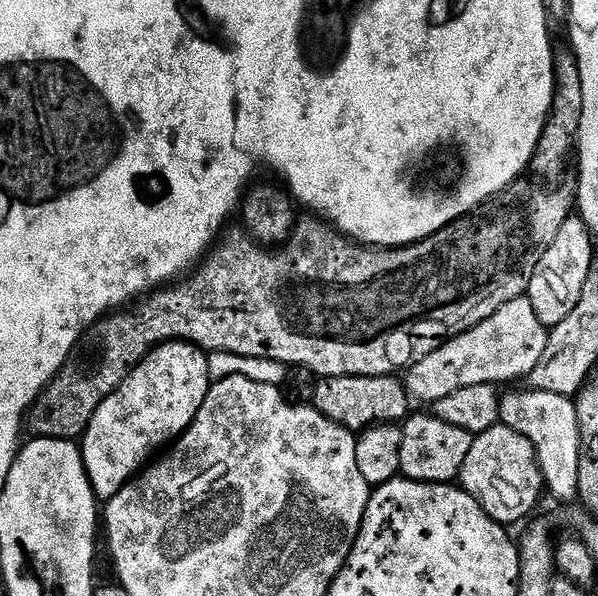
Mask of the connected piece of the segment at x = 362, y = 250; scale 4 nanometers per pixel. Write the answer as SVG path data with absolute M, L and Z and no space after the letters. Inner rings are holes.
M519 181L513 188L505 191L500 200L479 209L473 216L461 218L458 222L453 222L451 226L445 226L439 234L433 234L431 238L425 238L423 242L416 242L413 246L367 248L347 238L345 234L338 233L335 227L321 220L314 220L311 226L299 225L294 237L283 248L267 248L261 244L255 244L249 237L242 238L239 242L223 241L213 251L209 261L201 267L202 274L195 273L193 275L195 278L191 282L186 282L183 286L175 285L173 288L159 289L157 292L151 293L141 304L138 304L143 304L143 306L135 305L125 312L115 313L98 323L93 331L94 339L92 339L93 334L89 339L91 342L90 347L86 350L86 355L78 363L75 361L69 367L68 372L55 378L52 388L47 389L38 399L36 403L36 414L38 410L37 433L44 438L81 439L90 427L90 421L93 420L94 413L100 408L100 404L104 404L104 400L108 400L108 396L112 396L119 390L130 377L130 373L166 342L191 342L194 346L207 352L219 350L219 355L222 356L239 354L245 358L276 360L287 368L303 366L304 369L319 374L317 377L322 380L343 378L344 376L384 376L385 374L394 376L399 372L409 371L411 366L415 366L420 360L424 360L434 350L437 350L441 343L452 338L459 338L464 332L476 328L484 320L488 320L493 314L500 312L500 308L504 308L504 304L523 297L529 291L536 268L540 264L540 260L544 260L544 252L548 252L548 248L552 248L552 240L556 240L556 232L560 232L560 228L564 228L564 220L568 220L572 216L572 211L576 206L576 194L573 189L572 191L558 190L562 188L547 189L550 191L545 194L544 191L537 190L537 188L542 188L535 185L533 181L530 181L531 183L526 181Z

